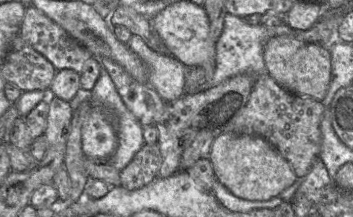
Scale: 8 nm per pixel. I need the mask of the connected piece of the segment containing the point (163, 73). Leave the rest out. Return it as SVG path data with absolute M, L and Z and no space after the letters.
M133 35L127 46L148 68L148 84L165 102L174 101L185 93L186 67L172 55L153 51L138 36Z

